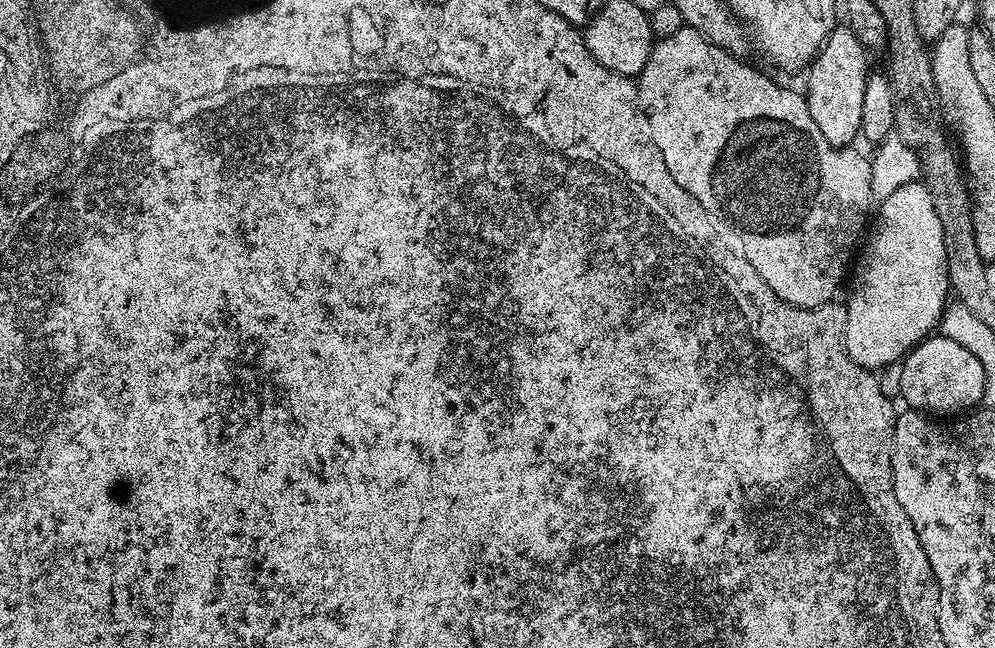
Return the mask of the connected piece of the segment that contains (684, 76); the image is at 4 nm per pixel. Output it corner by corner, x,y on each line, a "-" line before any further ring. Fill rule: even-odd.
685,26
682,30
678,30
678,34
670,34
670,38
662,38
653,43
650,58
646,58
646,66
642,66
639,76
635,77
636,106
640,109
648,135
651,136
654,146
658,146
662,154
662,162
666,162
666,170
670,170
674,182
678,182
678,186
682,186
686,194
698,198
700,205
709,214
717,216
719,220
725,220
732,227
741,252
746,254
750,266
754,266
754,270
762,274
766,286
770,286
770,290
774,290
774,294
778,294
778,298
782,298
782,302
790,306
817,308
829,303
835,297
832,295
835,294
836,287
843,282
844,275
846,275
845,280
849,275
848,263
850,265
853,263
854,253
865,235
866,225
874,208
870,186
872,161
867,155
864,157
856,146
833,148
830,142
826,142
822,130
818,130
814,118
810,118
810,106
801,93
799,96
794,89
775,84
766,73
759,72
758,69
744,63
748,62
741,57
731,56
726,50
702,38
698,30

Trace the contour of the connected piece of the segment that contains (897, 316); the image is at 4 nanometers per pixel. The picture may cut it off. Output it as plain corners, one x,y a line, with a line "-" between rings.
921,181
900,186
889,198
879,203
857,257
857,266
858,270
855,269
851,277
852,288
845,305
847,320
844,327
844,349
848,357
863,368
881,370
892,363
899,363
912,348
933,333
948,306
948,296
950,298
942,224
935,213
930,192

